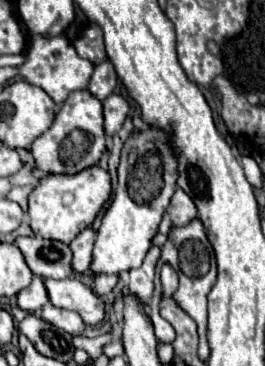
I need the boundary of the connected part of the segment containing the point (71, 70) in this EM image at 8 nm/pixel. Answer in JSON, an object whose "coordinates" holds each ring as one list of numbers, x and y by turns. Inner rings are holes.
{"coordinates":[[32,36,32,46,28,52,26,62,18,68,18,74,28,80,30,84,42,88,56,104,62,104,70,92,74,90,86,90,88,80,92,76,92,64,78,56,78,52,72,48,70,40,64,36]]}

